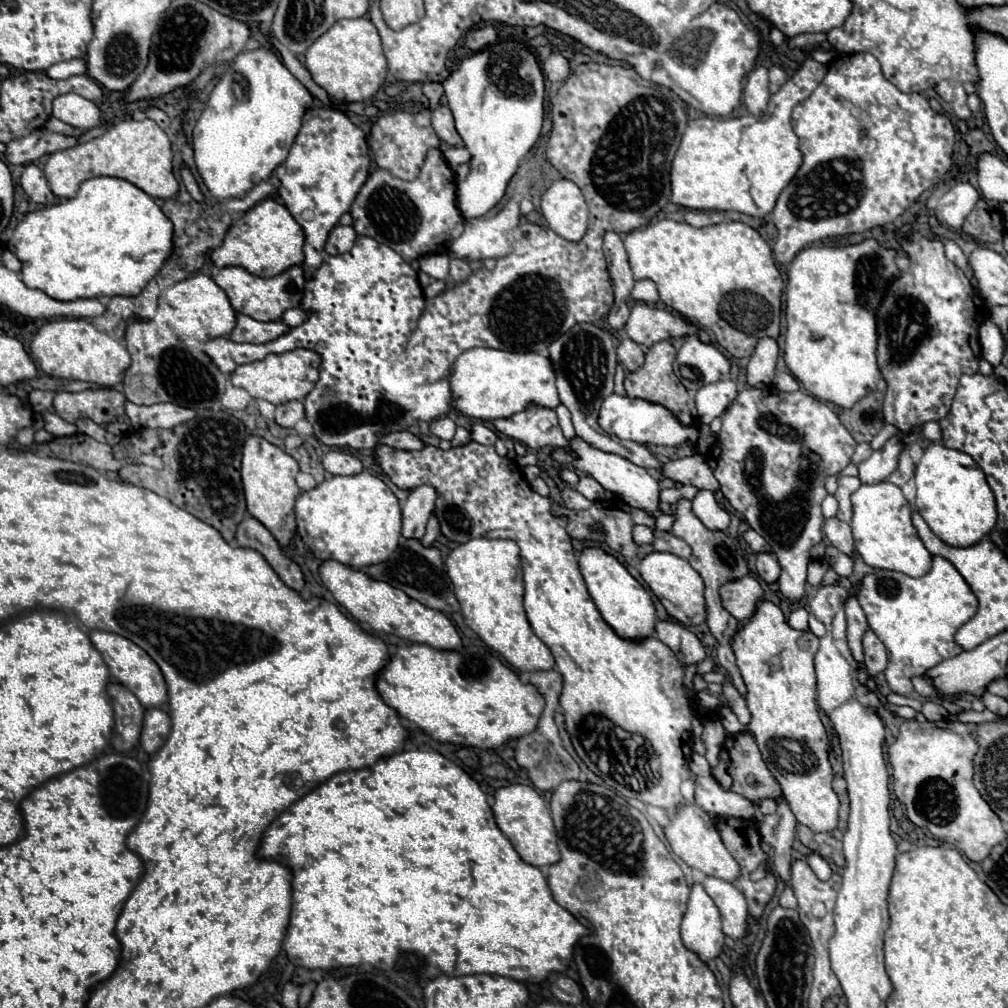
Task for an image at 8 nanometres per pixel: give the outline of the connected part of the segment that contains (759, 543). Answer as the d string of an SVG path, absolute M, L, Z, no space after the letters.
M748 529L748 531L744 533L744 539L746 539L746 543L752 547L752 551L756 551L756 553L770 553L770 551L772 551L770 545L766 543L766 539L764 539L762 535L758 535L754 529Z

